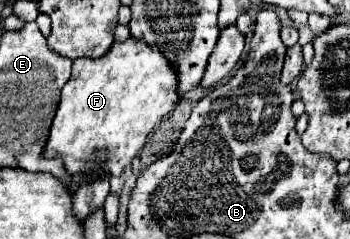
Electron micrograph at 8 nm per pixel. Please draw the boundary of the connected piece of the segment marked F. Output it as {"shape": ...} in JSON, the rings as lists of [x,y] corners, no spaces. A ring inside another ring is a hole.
{"shape":[[[129,38],[125,42],[115,42],[103,58],[73,60],[73,74],[61,90],[61,102],[51,124],[47,146],[43,150],[45,158],[59,158],[63,162],[65,172],[71,178],[71,182],[67,184],[67,192],[75,194],[75,190],[79,190],[81,174],[83,174],[83,182],[121,176],[123,170],[141,152],[147,134],[169,112],[173,112],[175,104],[179,102],[175,86],[177,86],[175,70],[163,58],[163,54],[153,46],[147,46],[145,42],[135,38]]]}

